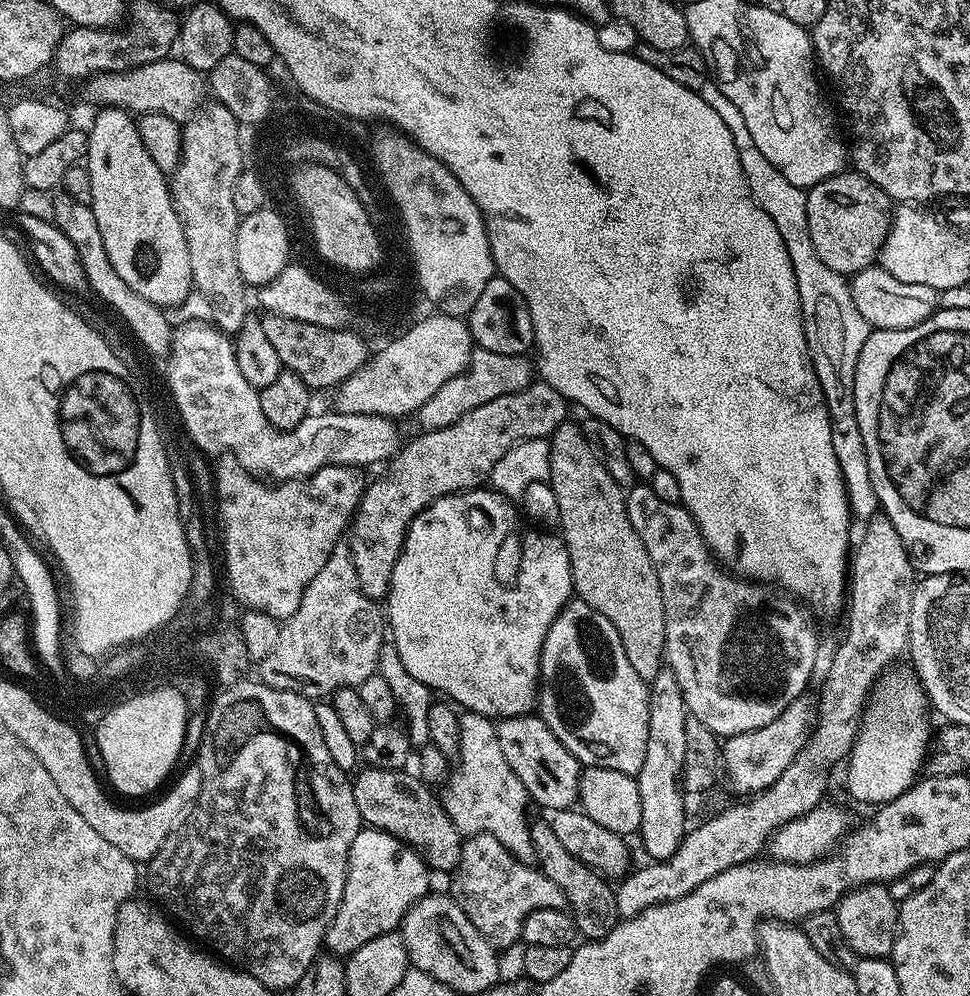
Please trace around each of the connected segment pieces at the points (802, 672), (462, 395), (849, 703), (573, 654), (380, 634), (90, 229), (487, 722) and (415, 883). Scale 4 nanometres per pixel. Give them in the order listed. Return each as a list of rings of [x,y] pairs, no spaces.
[[[640,482],[627,489],[624,501],[626,502],[626,514],[630,518],[630,526],[634,526],[634,534],[642,538],[642,546],[646,546],[646,554],[650,554],[650,562],[658,574],[658,586],[662,586],[662,610],[666,614],[664,659],[666,667],[672,671],[674,678],[678,678],[678,686],[682,686],[682,698],[686,702],[690,715],[698,718],[698,722],[702,722],[702,726],[706,726],[706,730],[713,732],[717,738],[746,734],[750,730],[758,730],[766,726],[766,722],[774,722],[774,718],[778,718],[778,714],[782,714],[782,710],[786,710],[790,702],[805,695],[812,684],[811,670],[814,669],[814,656],[818,643],[815,624],[817,621],[813,613],[805,605],[793,599],[791,595],[785,594],[775,586],[769,586],[751,578],[741,578],[729,572],[708,549],[704,535],[698,530],[696,520],[689,514],[687,508],[681,503],[662,502],[662,498],[654,494],[651,483]]]
[[[476,348],[467,370],[450,378],[446,386],[441,386],[434,398],[430,398],[430,402],[426,402],[420,411],[415,413],[414,420],[421,424],[419,427],[425,432],[432,432],[436,428],[448,428],[455,420],[460,420],[462,414],[470,414],[470,410],[477,406],[494,402],[494,398],[502,398],[502,394],[514,394],[528,387],[534,380],[534,366],[528,359],[527,355],[494,354],[490,350]]]
[[[875,514],[863,525],[864,537],[860,541],[855,541],[854,551],[850,556],[850,587],[846,592],[846,612],[848,608],[848,633],[845,634],[844,640],[841,639],[837,646],[837,653],[834,654],[834,664],[830,667],[829,676],[826,678],[818,695],[818,711],[816,713],[816,725],[808,733],[808,741],[802,746],[802,750],[794,758],[794,762],[790,766],[786,766],[786,770],[782,770],[782,778],[778,778],[769,788],[762,793],[753,795],[745,804],[736,804],[730,808],[724,809],[718,813],[717,816],[712,816],[709,820],[701,822],[697,828],[689,827],[685,831],[682,842],[678,846],[678,850],[674,850],[674,854],[670,854],[668,860],[657,860],[655,862],[645,863],[645,868],[637,867],[635,870],[629,871],[628,875],[619,881],[616,888],[616,905],[620,911],[621,917],[629,918],[637,916],[642,910],[646,910],[655,904],[662,902],[674,902],[678,898],[686,898],[686,894],[690,894],[690,890],[698,890],[698,886],[702,886],[702,882],[707,882],[710,878],[714,878],[714,874],[722,874],[722,870],[730,870],[730,866],[735,864],[745,864],[748,860],[757,859],[757,856],[763,846],[765,849],[766,843],[771,839],[772,833],[781,828],[786,822],[798,819],[799,816],[805,816],[810,810],[820,807],[822,801],[825,799],[824,787],[828,784],[828,771],[835,766],[836,763],[847,761],[851,751],[852,745],[856,742],[856,734],[862,727],[862,717],[866,705],[869,703],[870,697],[877,687],[878,681],[889,671],[888,667],[892,664],[892,659],[895,658],[899,652],[903,653],[908,647],[908,631],[910,630],[910,606],[914,602],[914,590],[918,583],[918,573],[912,564],[912,560],[908,556],[906,546],[902,542],[902,538],[898,538],[898,530],[894,530],[894,522],[890,522],[890,518],[883,514]]]
[[[582,599],[569,600],[542,642],[540,675],[538,715],[581,765],[622,770],[631,776],[642,770],[652,701],[650,684],[630,666],[610,618],[602,618]]]
[[[341,542],[334,546],[322,570],[314,574],[314,582],[306,586],[298,610],[280,625],[278,643],[269,656],[259,661],[259,679],[266,686],[302,694],[309,698],[328,698],[340,688],[359,688],[366,678],[377,675],[380,650],[386,644],[386,616],[381,605],[360,589],[358,572],[354,570],[351,547]]]
[[[63,194],[57,196],[57,200],[52,204],[50,220],[74,244],[74,249],[77,250],[78,258],[82,262],[82,269],[89,280],[91,295],[96,295],[102,303],[109,304],[121,317],[116,316],[124,324],[128,323],[127,331],[149,357],[151,355],[163,357],[171,349],[174,335],[174,325],[167,321],[165,309],[159,308],[154,302],[146,302],[142,294],[134,294],[134,290],[130,290],[130,286],[126,286],[126,282],[118,278],[118,270],[110,266],[110,254],[106,254],[106,246],[102,242],[102,230],[98,230],[98,218],[94,218],[91,204],[83,204]]]
[[[465,711],[459,721],[460,753],[442,785],[442,803],[446,814],[450,814],[454,826],[465,837],[490,834],[519,860],[531,861],[536,851],[528,820],[530,797],[518,774],[510,770],[510,762],[506,762],[506,757],[502,755],[502,746],[498,746],[496,737],[496,724],[489,717],[469,711]]]
[[[367,826],[361,827],[360,833],[350,846],[348,873],[346,874],[342,902],[334,914],[332,925],[328,928],[323,947],[337,957],[346,958],[354,950],[358,950],[358,946],[366,946],[366,942],[370,942],[370,938],[378,938],[378,934],[397,931],[404,922],[404,915],[419,900],[429,895],[428,876],[430,877],[428,865],[409,844],[403,844],[401,840],[394,838],[389,832]]]

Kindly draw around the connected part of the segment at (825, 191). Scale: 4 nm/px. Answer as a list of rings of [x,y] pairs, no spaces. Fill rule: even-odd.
[[[845,170],[839,172],[837,176],[826,178],[807,189],[807,194],[806,218],[810,230],[810,242],[818,258],[822,258],[822,262],[826,262],[830,270],[841,274],[855,274],[863,268],[873,267],[880,255],[880,247],[884,245],[884,240],[888,237],[888,227],[892,224],[894,204],[887,194],[874,182],[863,179],[855,170]]]

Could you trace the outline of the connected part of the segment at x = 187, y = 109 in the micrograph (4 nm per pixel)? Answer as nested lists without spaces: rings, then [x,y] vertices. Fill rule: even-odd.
[[[179,58],[138,64],[135,68],[121,72],[99,72],[83,81],[82,88],[85,98],[96,104],[97,109],[123,108],[133,114],[166,114],[181,122],[187,121],[197,111],[198,105],[205,99],[204,92],[206,96],[205,77],[183,64]]]

